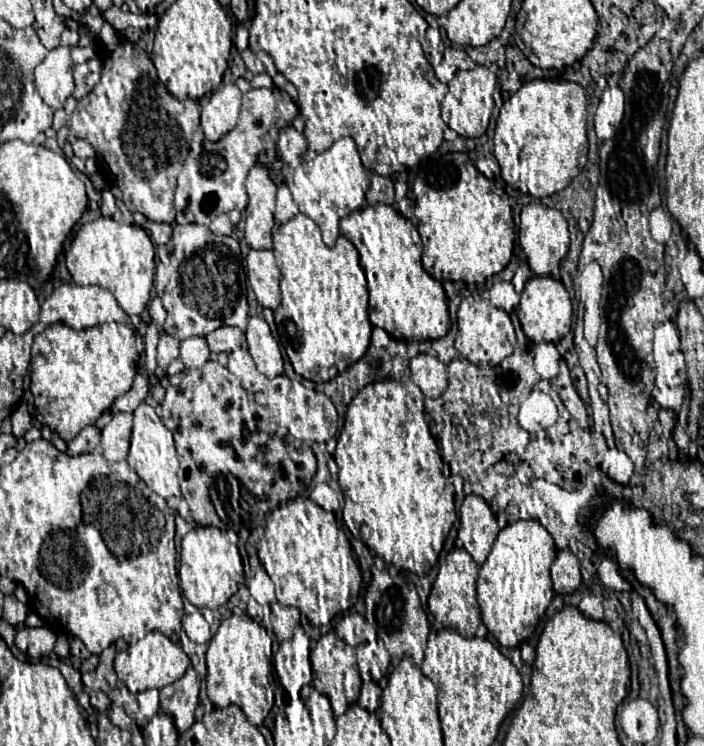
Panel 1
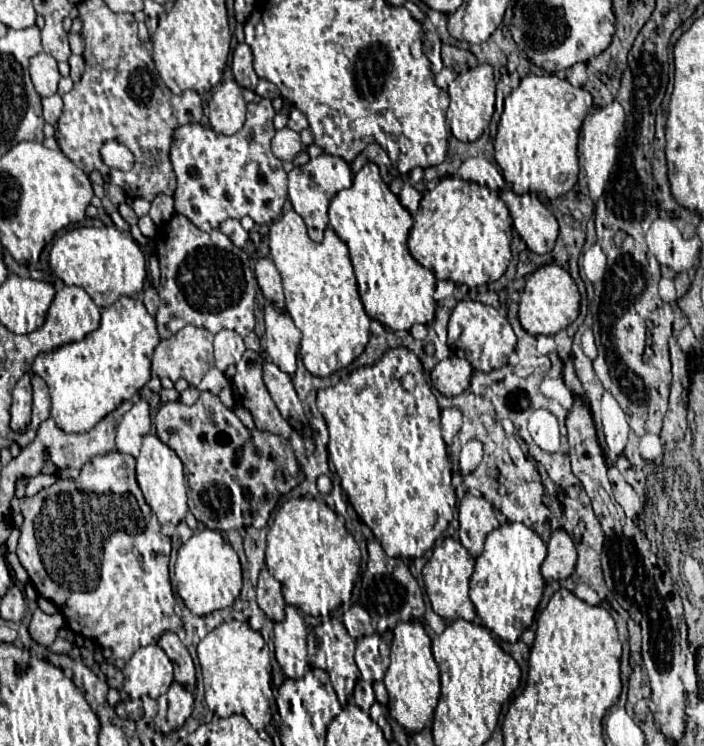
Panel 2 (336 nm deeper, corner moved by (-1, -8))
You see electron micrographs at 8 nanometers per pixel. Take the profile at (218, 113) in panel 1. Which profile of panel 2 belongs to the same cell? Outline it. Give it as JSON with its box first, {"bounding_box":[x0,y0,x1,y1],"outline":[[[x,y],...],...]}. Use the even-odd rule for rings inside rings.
{"bounding_box":[209,80,247,134],"outline":[[[223,80],[211,100],[209,100],[209,120],[211,120],[211,128],[215,132],[221,132],[221,134],[235,134],[243,128],[245,124],[245,110],[247,110],[247,104],[243,100],[243,88],[235,82],[235,80]]]}

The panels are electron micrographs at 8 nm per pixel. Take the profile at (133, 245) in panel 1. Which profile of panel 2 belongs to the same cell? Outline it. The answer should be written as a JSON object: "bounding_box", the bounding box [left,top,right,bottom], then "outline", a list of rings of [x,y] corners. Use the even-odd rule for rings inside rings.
{"bounding_box":[49,226,147,308],"outline":[[[81,226],[65,232],[49,252],[49,266],[67,286],[83,288],[99,308],[111,306],[121,296],[135,296],[147,276],[139,244],[113,226]]]}

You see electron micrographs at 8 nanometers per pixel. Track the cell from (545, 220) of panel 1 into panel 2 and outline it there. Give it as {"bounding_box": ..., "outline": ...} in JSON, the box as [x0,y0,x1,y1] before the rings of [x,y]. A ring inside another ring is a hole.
{"bounding_box":[499,188,559,254],"outline":[[[509,188],[499,192],[501,200],[509,206],[513,226],[525,240],[527,248],[535,254],[547,254],[555,246],[559,226],[555,216],[539,202],[535,194],[515,194]]]}

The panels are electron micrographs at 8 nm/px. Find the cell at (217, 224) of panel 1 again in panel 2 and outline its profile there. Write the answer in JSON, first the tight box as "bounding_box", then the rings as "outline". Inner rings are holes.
{"bounding_box":[221,218,247,248],"outline":[[[233,218],[225,220],[225,222],[221,224],[221,232],[227,234],[229,240],[231,240],[235,246],[239,246],[239,248],[243,248],[245,242],[247,242],[247,232],[243,230],[243,226],[241,226],[239,220],[233,220]]]}

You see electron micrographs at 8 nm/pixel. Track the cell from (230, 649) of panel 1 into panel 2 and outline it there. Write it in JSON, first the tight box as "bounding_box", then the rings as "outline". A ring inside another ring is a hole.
{"bounding_box":[197,622,275,730],"outline":[[[223,622],[197,644],[197,660],[203,674],[205,700],[213,714],[219,718],[243,714],[255,730],[263,730],[271,722],[275,698],[271,690],[269,648],[259,632],[251,630],[247,622]]]}

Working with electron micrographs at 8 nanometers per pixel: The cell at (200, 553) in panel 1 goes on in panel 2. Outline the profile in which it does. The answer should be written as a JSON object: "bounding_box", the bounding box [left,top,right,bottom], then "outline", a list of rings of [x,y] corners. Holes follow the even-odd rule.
{"bounding_box":[173,530,242,616],"outline":[[[197,530],[177,552],[173,585],[176,593],[183,598],[185,606],[191,614],[207,616],[215,610],[229,608],[242,589],[242,567],[235,550],[221,536],[217,530]]]}

